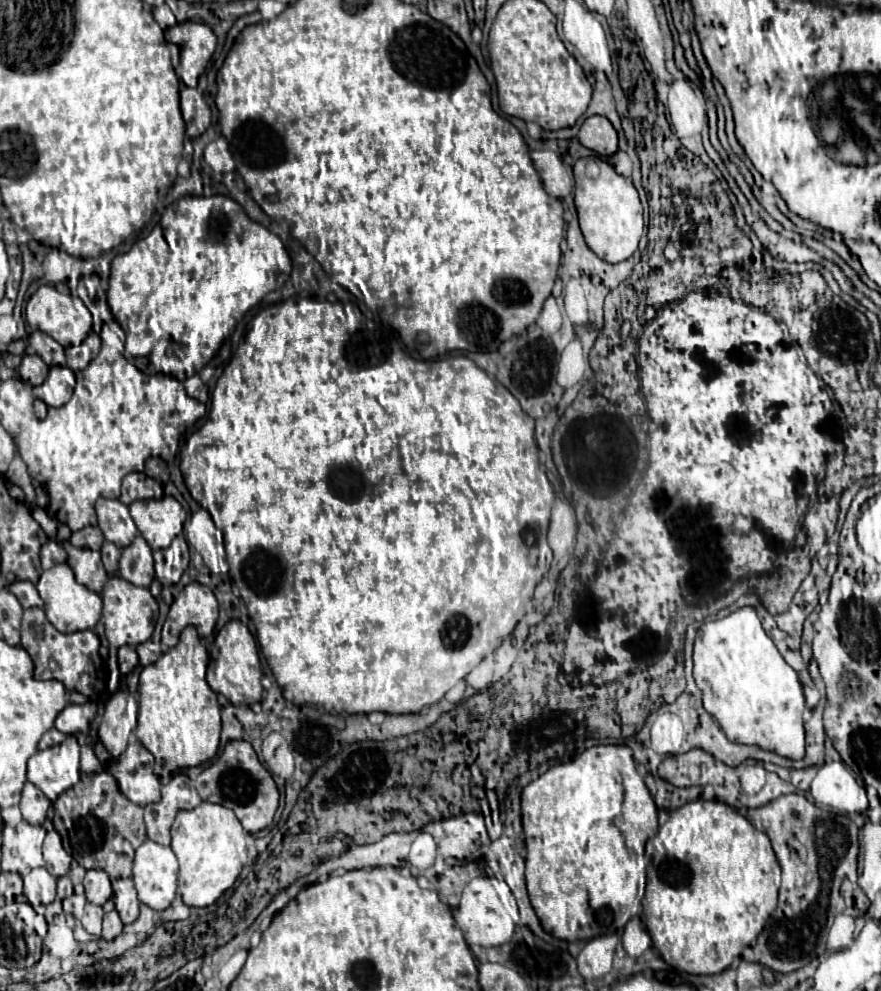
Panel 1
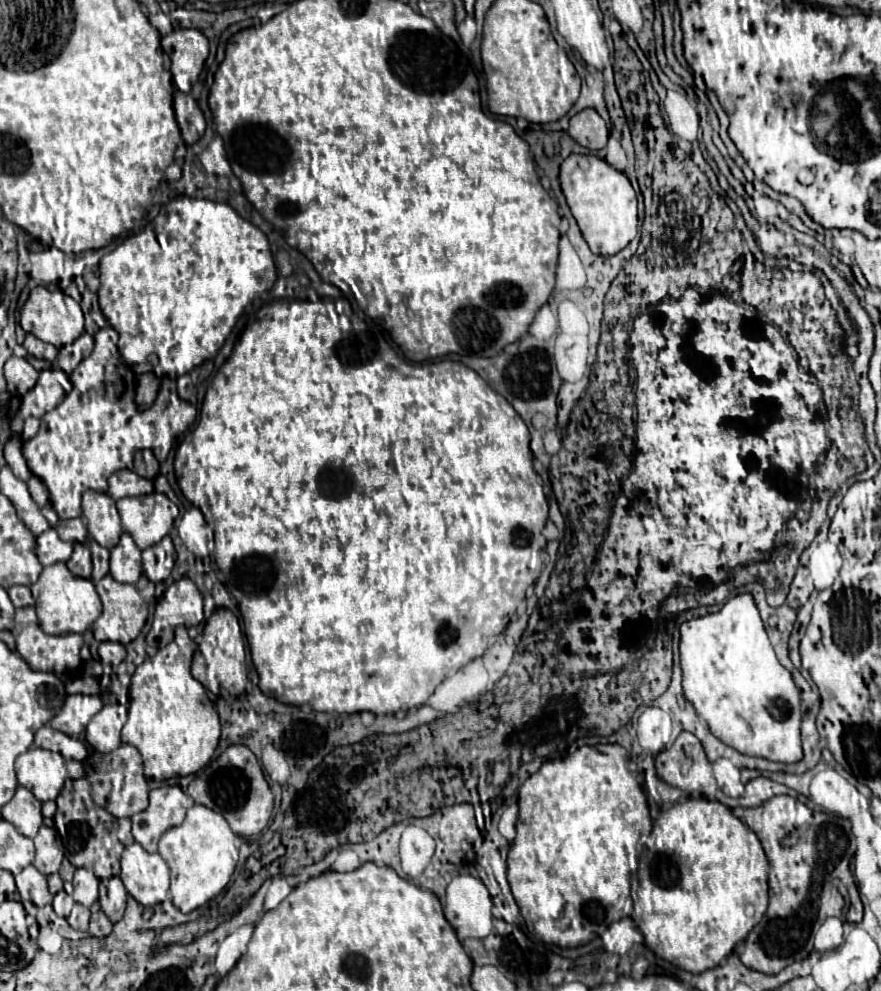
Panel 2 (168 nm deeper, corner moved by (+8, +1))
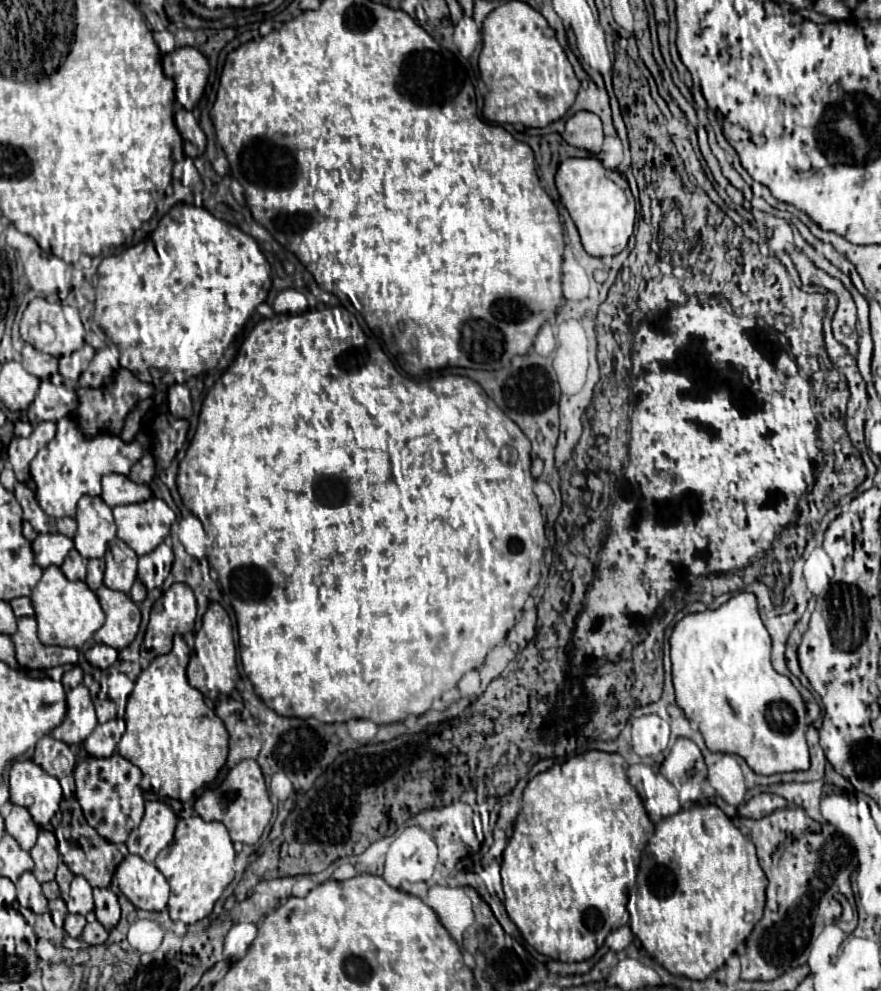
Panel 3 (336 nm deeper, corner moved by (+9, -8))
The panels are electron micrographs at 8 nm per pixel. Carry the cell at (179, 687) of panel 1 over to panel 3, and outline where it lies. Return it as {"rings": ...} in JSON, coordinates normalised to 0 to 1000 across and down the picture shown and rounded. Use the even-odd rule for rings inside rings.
{"rings":[[[207,641],[198,643],[198,653],[193,659],[177,663],[168,675],[163,675],[152,691],[150,701],[145,703],[143,711],[143,740],[141,740],[134,750],[134,758],[138,764],[150,768],[154,774],[161,778],[161,790],[159,794],[163,798],[177,798],[186,804],[213,808],[222,796],[229,792],[238,790],[250,774],[257,770],[257,760],[259,760],[259,738],[254,730],[245,724],[243,715],[232,711],[232,703],[225,695],[216,693],[211,676],[216,666],[216,654]]]}

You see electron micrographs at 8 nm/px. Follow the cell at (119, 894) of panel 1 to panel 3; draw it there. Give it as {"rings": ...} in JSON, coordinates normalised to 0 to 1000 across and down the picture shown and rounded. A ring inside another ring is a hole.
{"rings":[[[107,897],[107,921],[120,939],[127,939],[136,929],[136,911],[127,897]]]}

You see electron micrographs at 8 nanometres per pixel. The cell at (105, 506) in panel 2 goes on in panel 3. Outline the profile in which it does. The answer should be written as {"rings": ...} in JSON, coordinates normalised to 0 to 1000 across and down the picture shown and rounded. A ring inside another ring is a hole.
{"rings":[[[95,499],[89,506],[86,528],[89,536],[84,540],[84,550],[89,558],[98,564],[118,562],[125,546],[132,544],[127,514],[114,502]]]}

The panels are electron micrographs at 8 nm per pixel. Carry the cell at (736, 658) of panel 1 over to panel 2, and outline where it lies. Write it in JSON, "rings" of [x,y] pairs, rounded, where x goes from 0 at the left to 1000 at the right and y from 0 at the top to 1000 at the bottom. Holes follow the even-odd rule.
{"rings":[[[848,597],[837,599],[827,603],[816,618],[775,628],[771,636],[775,700],[789,712],[791,720],[805,731],[807,741],[846,763],[868,765],[877,769],[907,769],[911,765],[907,741],[909,696],[902,692],[898,678],[884,670],[855,601]]]}

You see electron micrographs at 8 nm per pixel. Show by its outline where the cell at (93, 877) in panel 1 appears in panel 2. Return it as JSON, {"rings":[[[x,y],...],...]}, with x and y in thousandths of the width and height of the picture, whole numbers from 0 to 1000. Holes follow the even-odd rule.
{"rings":[[[87,876],[85,878],[85,886],[83,886],[83,908],[94,912],[94,914],[103,914],[110,906],[112,906],[112,886],[99,878],[99,876]]]}

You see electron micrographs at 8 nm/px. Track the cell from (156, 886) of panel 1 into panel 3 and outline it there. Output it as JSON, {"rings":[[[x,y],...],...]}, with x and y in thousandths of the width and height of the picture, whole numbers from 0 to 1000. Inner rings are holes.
{"rings":[[[145,863],[132,877],[132,889],[136,893],[136,899],[154,917],[188,917],[193,895],[188,885],[177,877],[175,871],[166,871],[157,863]]]}

